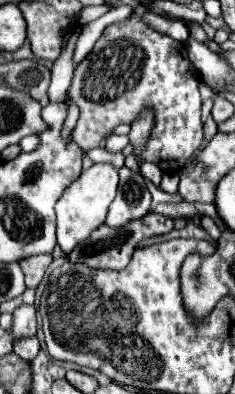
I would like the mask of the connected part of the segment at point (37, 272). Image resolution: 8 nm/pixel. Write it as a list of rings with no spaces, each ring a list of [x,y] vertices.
[[[38,254],[38,256],[28,256],[24,260],[20,260],[20,268],[26,274],[26,286],[28,288],[36,288],[46,272],[46,268],[52,262],[52,254]]]

